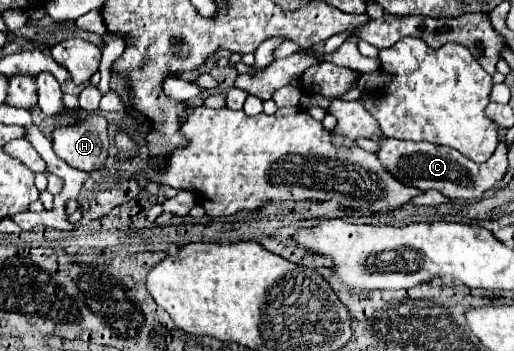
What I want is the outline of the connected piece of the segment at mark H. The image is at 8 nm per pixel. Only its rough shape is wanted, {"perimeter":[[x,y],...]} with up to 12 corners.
{"perimeter":[[107,121],[53,131],[53,151],[81,171],[103,169]]}

